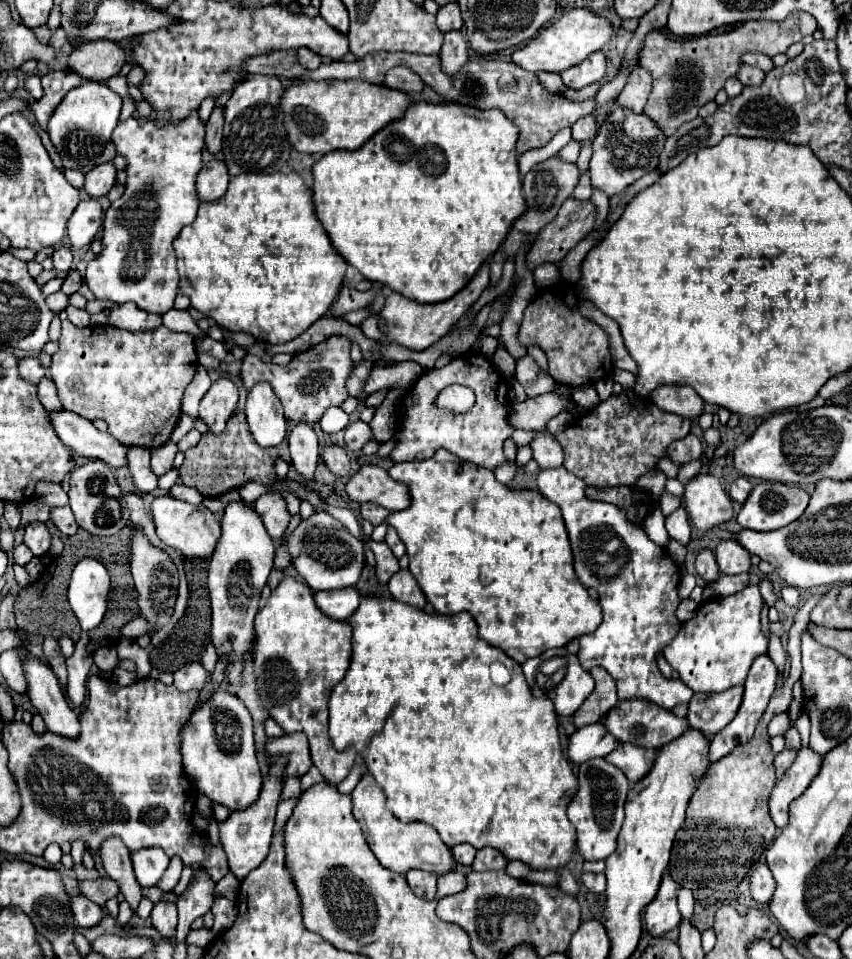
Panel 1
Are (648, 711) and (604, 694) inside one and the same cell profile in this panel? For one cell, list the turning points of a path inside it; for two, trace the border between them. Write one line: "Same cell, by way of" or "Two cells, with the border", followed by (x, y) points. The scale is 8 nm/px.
Two cells, with the border (599, 722), (599, 719), (602, 719), (603, 715), (606, 715), (607, 711), (614, 708), (620, 700)

